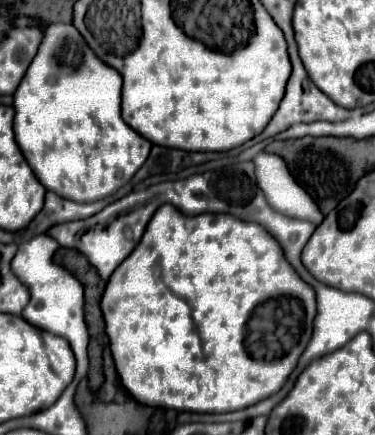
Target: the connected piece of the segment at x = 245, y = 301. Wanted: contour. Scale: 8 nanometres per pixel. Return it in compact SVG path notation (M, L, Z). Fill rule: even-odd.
M163 205L155 211L151 221L147 223L147 229L139 245L109 277L109 283L101 299L101 309L103 309L103 319L105 319L105 333L111 343L109 347L113 353L115 369L119 373L121 385L131 393L135 401L143 405L167 407L175 411L223 413L223 411L237 411L253 403L259 403L261 399L271 397L285 385L289 373L295 369L297 359L307 347L313 333L315 291L293 271L291 265L287 265L277 241L261 225L247 223L225 213L203 213L203 215L187 217L181 211L177 211L173 205Z

